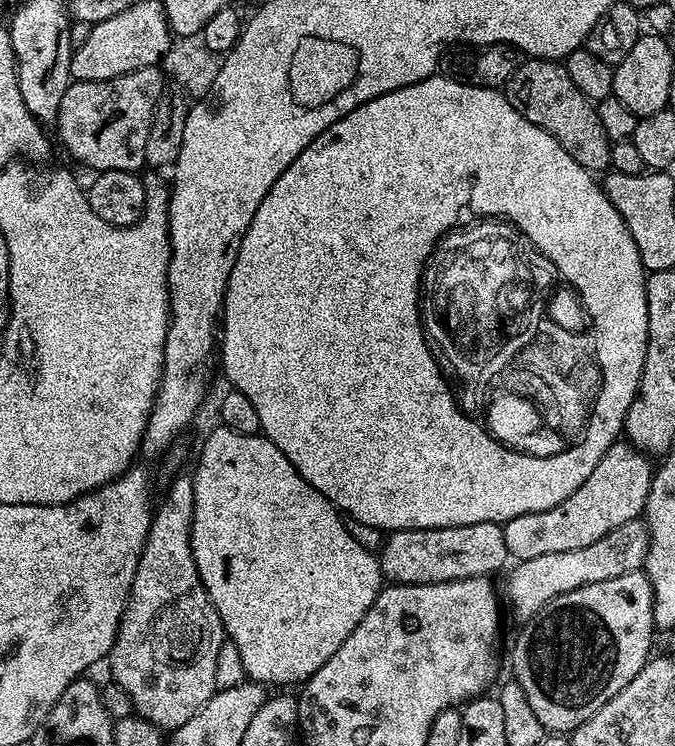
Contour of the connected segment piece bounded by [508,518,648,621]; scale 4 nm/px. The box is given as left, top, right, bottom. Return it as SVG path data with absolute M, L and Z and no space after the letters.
M637 518L618 526L618 530L606 534L606 538L593 542L591 546L582 546L582 550L542 554L542 558L519 561L515 565L516 569L508 576L508 600L512 603L512 612L520 616L521 621L530 620L551 600L578 586L602 582L606 578L618 578L618 574L641 571L647 553L648 526L643 519Z

